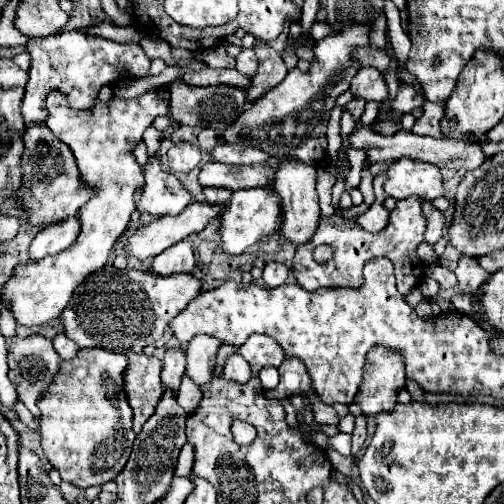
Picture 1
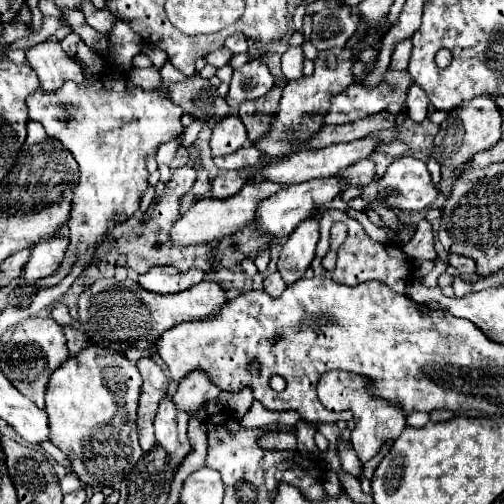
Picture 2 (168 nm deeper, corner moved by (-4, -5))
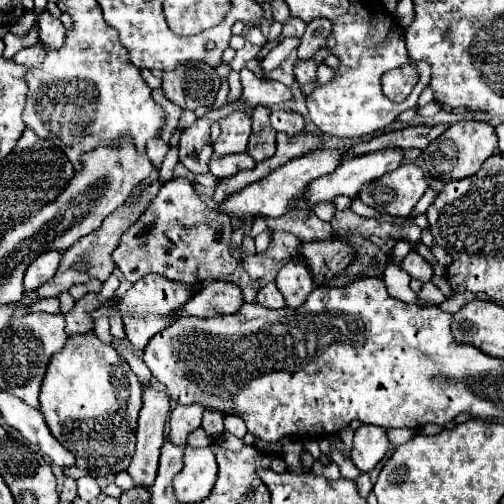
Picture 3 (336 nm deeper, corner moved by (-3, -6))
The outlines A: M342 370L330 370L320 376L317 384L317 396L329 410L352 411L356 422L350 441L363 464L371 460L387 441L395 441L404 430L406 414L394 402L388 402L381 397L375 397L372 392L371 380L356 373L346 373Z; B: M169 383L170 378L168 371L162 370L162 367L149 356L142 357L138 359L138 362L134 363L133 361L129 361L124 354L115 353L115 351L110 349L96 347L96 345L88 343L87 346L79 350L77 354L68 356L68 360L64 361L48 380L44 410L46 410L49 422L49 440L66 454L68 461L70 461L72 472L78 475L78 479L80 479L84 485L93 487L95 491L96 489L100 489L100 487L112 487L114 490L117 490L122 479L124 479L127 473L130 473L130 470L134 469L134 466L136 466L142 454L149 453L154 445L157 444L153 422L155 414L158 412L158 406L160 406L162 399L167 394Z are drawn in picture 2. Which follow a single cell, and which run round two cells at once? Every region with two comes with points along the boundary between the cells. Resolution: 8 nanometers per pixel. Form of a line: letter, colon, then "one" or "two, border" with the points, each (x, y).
A: one
B: two, border (134, 364), (137, 366), (142, 380), (136, 411), (136, 429), (138, 443), (143, 453)

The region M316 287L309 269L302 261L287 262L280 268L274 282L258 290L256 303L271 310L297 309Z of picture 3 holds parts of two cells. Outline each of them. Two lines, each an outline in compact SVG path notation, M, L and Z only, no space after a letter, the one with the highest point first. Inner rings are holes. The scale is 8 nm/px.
M302 261L287 262L280 268L274 283L282 298L285 298L286 307L297 309L316 287L309 269Z
M273 281L258 290L256 303L265 308L271 308L271 310L280 310L286 307L285 298L282 298L281 292Z

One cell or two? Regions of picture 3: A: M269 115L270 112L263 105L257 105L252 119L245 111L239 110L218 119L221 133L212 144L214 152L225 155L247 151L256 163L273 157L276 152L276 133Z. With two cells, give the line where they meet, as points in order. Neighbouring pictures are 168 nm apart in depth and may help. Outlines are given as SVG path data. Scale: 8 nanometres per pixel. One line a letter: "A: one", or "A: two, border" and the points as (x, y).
A: two, border (251, 119), (249, 135), (246, 150)

